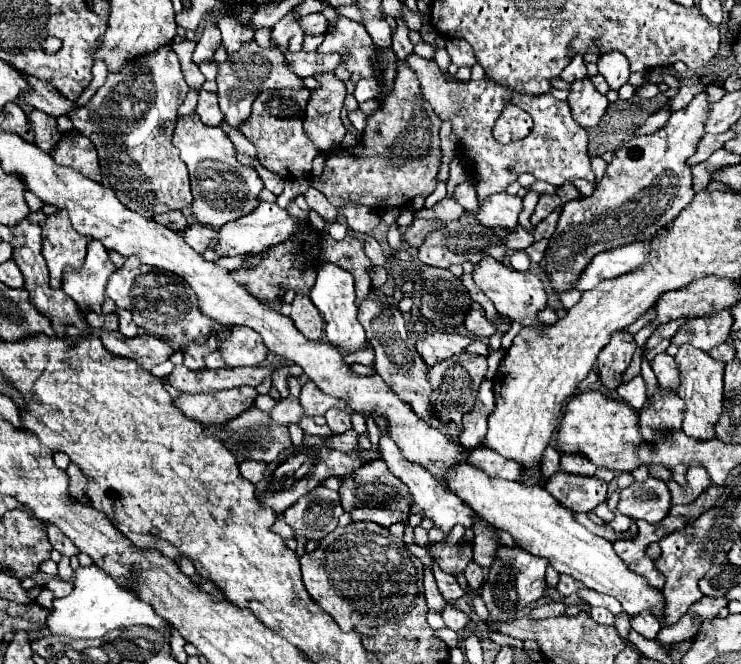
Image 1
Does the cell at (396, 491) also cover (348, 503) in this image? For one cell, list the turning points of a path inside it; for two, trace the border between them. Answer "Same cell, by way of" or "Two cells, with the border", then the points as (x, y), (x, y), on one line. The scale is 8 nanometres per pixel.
Same cell, by way of (373, 498)

